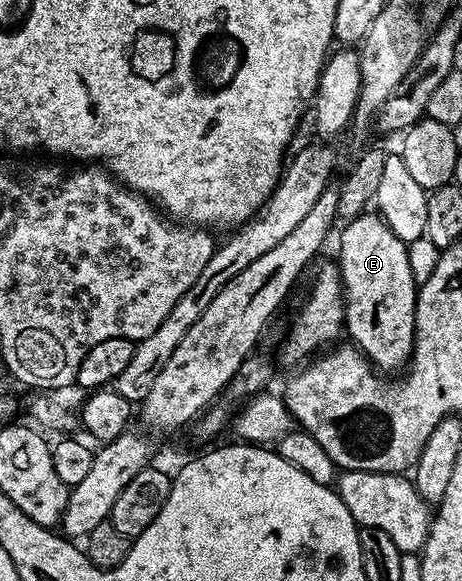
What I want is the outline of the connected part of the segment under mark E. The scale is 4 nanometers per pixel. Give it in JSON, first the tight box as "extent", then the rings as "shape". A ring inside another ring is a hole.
{"extent":[341,211,419,375],"shape":[[[367,211],[361,217],[348,222],[341,233],[341,288],[345,295],[345,323],[348,340],[364,353],[374,369],[385,375],[393,375],[408,366],[413,355],[415,311],[419,282],[411,275],[411,263],[407,263],[408,244],[387,227],[387,223],[376,212]]]}

